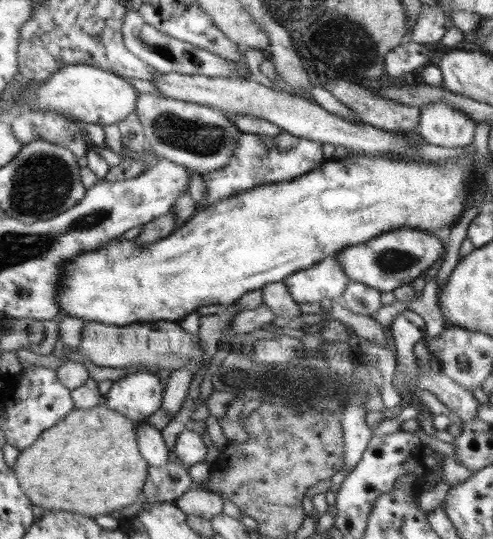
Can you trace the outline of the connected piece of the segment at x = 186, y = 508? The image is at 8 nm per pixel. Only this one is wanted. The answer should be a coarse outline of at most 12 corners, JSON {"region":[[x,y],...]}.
{"region":[[203,489],[174,501],[207,521],[223,511],[221,495]]}

